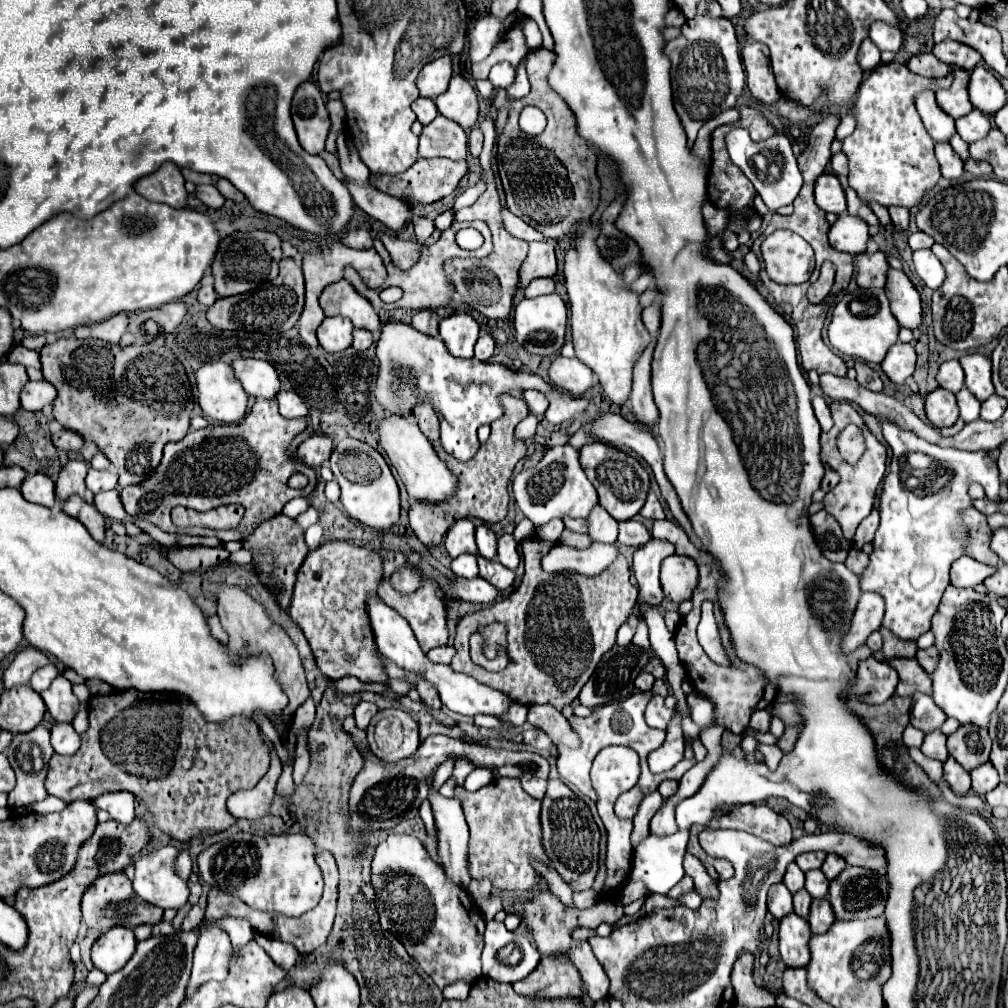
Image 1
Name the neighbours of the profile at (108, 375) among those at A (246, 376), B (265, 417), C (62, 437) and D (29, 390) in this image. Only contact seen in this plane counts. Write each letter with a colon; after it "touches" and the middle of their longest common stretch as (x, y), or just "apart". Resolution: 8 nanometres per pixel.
A: apart
B: touches (159, 462)
C: touches (67, 428)
D: touches (55, 389)

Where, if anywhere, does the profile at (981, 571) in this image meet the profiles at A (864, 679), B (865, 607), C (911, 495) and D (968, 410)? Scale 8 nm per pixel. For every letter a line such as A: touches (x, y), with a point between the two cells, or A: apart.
A: apart
B: apart
C: touches (951, 566)
D: apart

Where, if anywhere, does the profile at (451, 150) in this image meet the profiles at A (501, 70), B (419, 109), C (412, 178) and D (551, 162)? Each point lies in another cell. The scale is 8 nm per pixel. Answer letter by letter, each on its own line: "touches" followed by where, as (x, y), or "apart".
A: apart
B: touches (431, 120)
C: touches (442, 157)
D: apart

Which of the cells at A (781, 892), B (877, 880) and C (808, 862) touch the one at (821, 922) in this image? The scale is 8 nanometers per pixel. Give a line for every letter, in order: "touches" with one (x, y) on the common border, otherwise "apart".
A: apart
B: touches (831, 908)
C: apart

